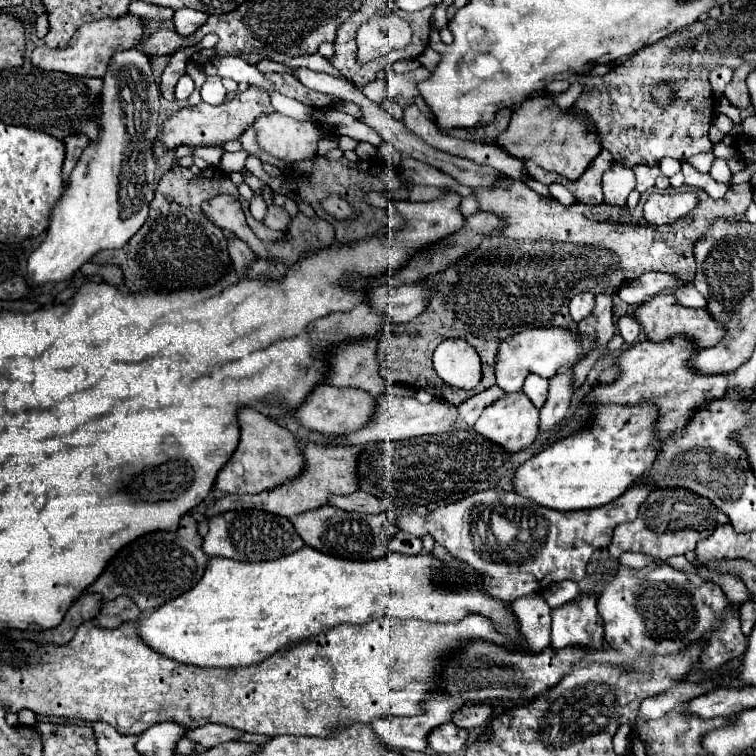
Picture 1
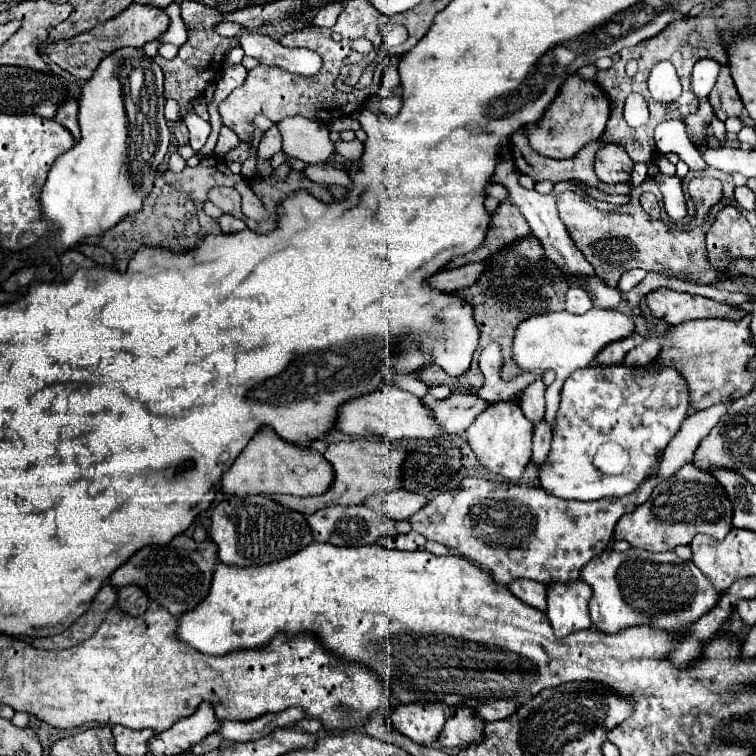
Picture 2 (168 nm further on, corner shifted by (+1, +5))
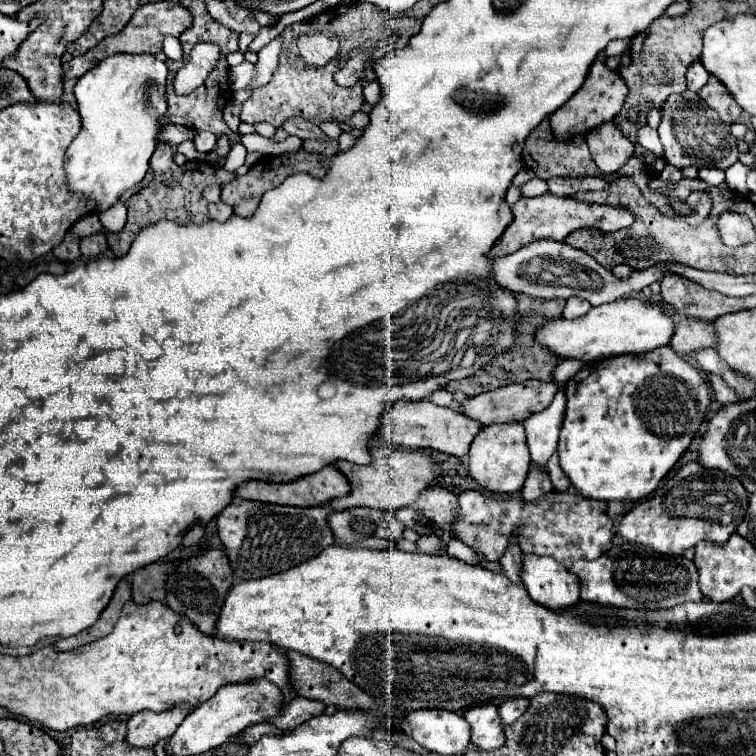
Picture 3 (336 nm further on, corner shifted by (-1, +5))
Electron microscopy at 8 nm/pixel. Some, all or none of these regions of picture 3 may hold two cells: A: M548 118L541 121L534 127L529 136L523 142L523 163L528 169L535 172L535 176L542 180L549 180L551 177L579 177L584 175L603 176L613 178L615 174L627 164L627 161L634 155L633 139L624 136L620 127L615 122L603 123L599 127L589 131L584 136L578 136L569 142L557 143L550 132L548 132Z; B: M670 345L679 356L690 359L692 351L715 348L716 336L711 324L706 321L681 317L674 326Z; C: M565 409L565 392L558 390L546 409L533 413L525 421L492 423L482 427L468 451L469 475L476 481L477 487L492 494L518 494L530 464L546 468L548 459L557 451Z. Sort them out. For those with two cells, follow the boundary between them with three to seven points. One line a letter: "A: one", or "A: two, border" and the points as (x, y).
A: two, border (584, 136), (583, 138), (588, 147), (590, 157), (602, 175)
B: one
C: two, border (522, 421), (527, 451), (532, 463)

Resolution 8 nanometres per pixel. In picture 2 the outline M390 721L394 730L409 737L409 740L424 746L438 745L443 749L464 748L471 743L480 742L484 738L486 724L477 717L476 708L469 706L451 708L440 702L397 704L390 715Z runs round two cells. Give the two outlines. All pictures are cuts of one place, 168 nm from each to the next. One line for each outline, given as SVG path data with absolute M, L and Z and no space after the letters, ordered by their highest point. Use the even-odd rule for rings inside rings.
M440 702L397 704L390 715L394 730L419 745L437 745L445 722L456 708Z
M460 706L452 717L445 722L441 731L437 745L443 749L464 748L471 743L478 743L484 738L484 720L477 717L476 708Z

